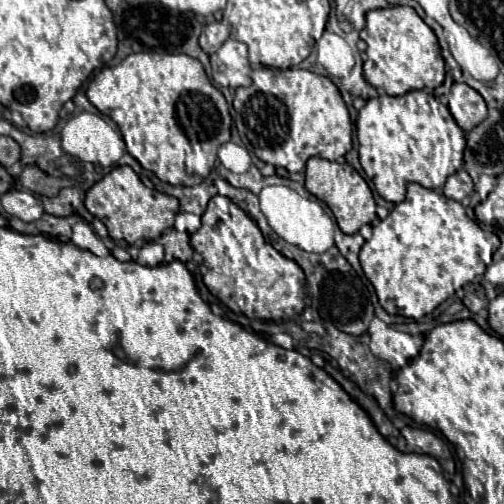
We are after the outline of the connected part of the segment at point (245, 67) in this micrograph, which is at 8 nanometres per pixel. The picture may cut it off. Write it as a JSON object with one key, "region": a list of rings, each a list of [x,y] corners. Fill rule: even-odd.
{"region":[[[233,30],[227,42],[215,54],[211,54],[211,68],[215,84],[223,88],[237,90],[241,86],[251,84],[251,64],[247,60],[247,46],[233,38]]]}

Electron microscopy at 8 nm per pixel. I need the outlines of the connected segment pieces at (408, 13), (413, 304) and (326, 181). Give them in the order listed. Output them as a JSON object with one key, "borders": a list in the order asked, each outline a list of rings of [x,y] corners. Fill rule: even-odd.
{"borders":[[[[409,6],[379,8],[367,12],[365,18],[367,18],[365,30],[369,36],[365,40],[367,58],[363,62],[363,76],[373,88],[383,90],[389,96],[403,96],[409,90],[425,90],[425,88],[429,90],[436,88],[436,96],[450,92],[454,79],[448,72],[445,77],[445,62],[439,56],[437,38],[413,8]]],[[[421,184],[407,186],[407,198],[397,204],[379,226],[373,228],[371,240],[361,248],[359,262],[365,276],[377,290],[379,304],[389,314],[399,314],[407,318],[421,318],[433,312],[441,302],[455,296],[455,292],[469,284],[475,276],[484,274],[492,263],[493,254],[500,246],[500,240],[493,232],[483,230],[465,214],[465,208],[457,200],[445,198],[439,190],[423,188]]],[[[313,156],[307,162],[307,172],[305,172],[305,188],[319,198],[321,202],[325,202],[333,216],[337,218],[337,224],[341,228],[341,232],[345,234],[355,234],[359,232],[359,228],[363,224],[371,224],[377,214],[375,214],[375,200],[373,200],[373,192],[367,186],[367,182],[361,178],[361,174],[349,166],[349,164],[339,164],[339,162],[331,162],[319,156]]]]}

